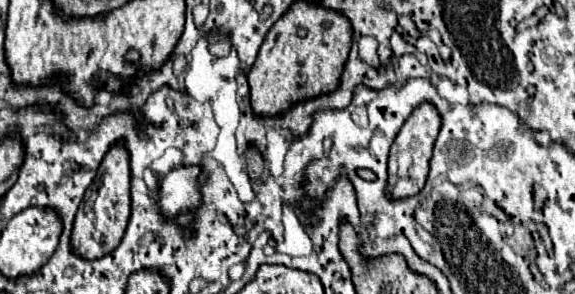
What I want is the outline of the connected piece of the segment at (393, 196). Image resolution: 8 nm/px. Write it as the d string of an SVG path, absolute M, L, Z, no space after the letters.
M421 104L403 124L401 132L397 134L391 154L389 154L389 178L387 178L387 196L389 200L403 200L407 196L415 196L423 190L427 172L429 172L429 160L433 142L439 134L439 114L431 104Z

